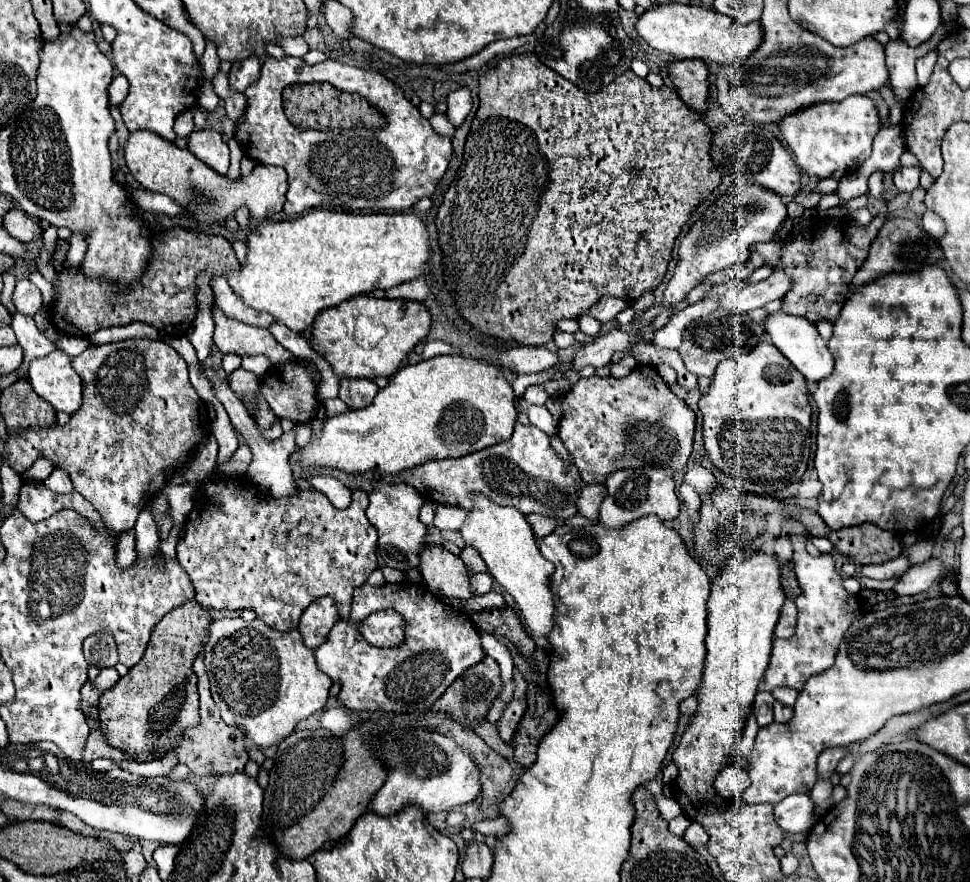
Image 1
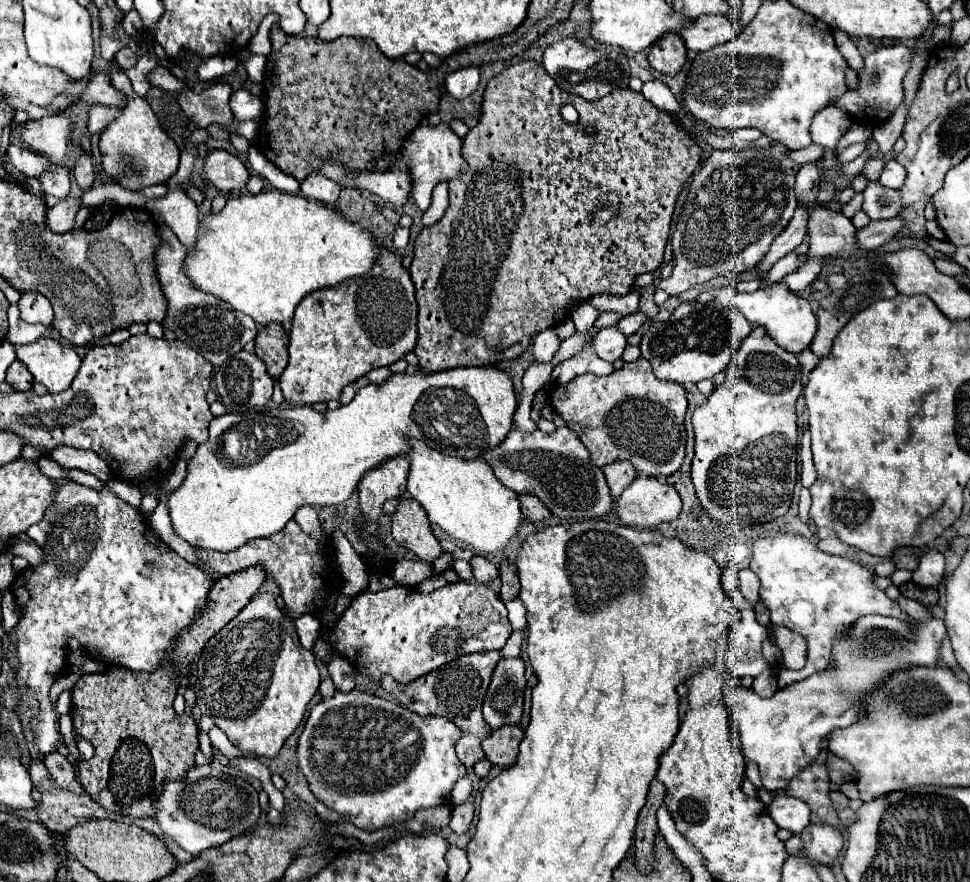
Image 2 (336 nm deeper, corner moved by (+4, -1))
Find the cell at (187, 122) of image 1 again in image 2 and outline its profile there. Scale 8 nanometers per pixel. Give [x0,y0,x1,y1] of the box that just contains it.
[177,83,233,127]

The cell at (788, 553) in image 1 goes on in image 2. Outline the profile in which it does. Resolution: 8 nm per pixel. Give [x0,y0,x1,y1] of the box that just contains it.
[741,569,761,605]

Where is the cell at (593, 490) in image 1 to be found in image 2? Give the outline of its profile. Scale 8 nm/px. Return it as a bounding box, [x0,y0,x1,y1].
[603,461,637,499]

